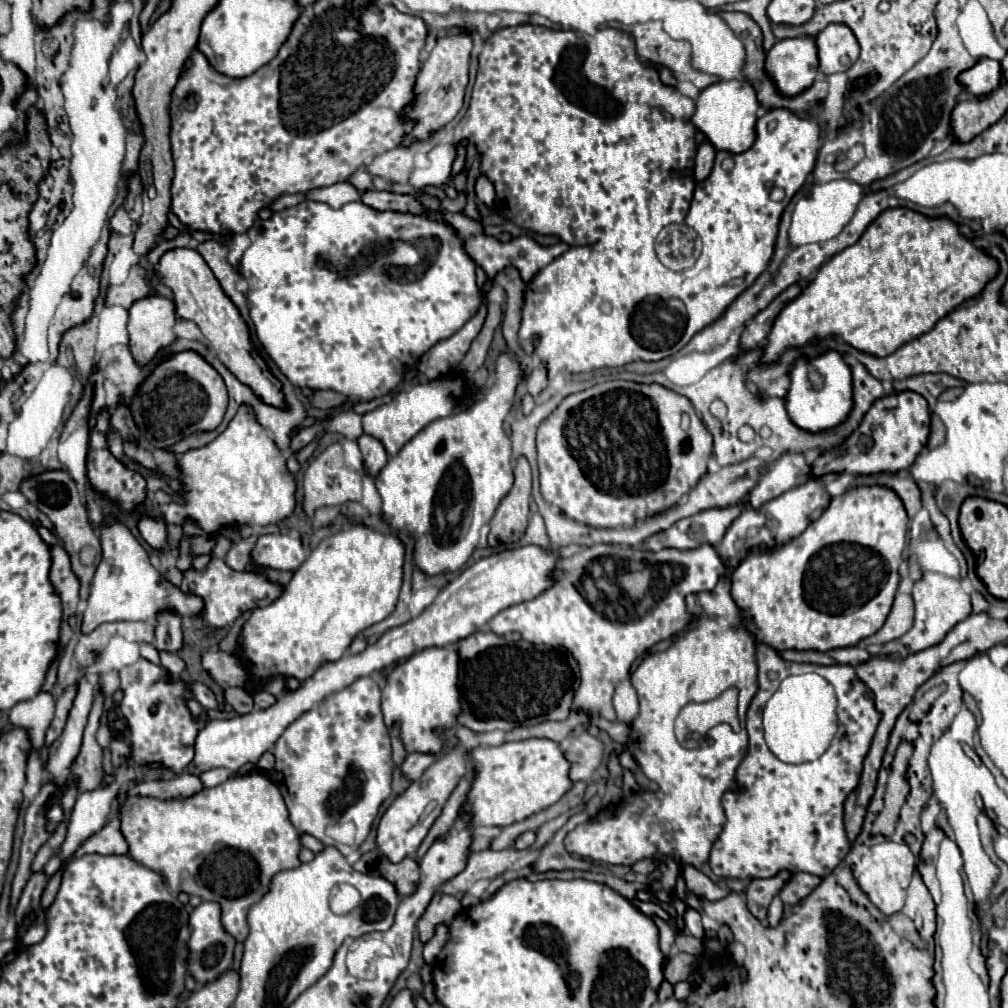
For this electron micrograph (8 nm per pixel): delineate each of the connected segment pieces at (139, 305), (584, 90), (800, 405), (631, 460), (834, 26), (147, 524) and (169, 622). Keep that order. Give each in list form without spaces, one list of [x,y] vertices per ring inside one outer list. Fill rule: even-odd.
[[[148,295],[132,303],[128,309],[128,333],[130,333],[130,351],[136,363],[146,365],[162,347],[168,347],[176,333],[172,325],[176,321],[176,311],[172,299],[160,295]]]
[[[516,25],[516,27],[502,27],[494,31],[480,53],[480,67],[472,91],[472,101],[454,129],[454,143],[460,139],[468,139],[470,145],[478,147],[478,153],[482,157],[480,171],[494,183],[496,187],[496,205],[500,207],[500,213],[516,223],[518,227],[530,229],[540,235],[556,235],[568,245],[576,243],[596,243],[600,237],[614,229],[618,221],[630,221],[636,225],[648,225],[648,227],[666,227],[670,223],[684,223],[684,217],[688,213],[692,191],[696,187],[694,181],[694,157],[696,157],[696,127],[692,125],[694,115],[694,101],[686,95],[682,95],[676,87],[664,85],[660,81],[660,75],[656,67],[644,65],[638,59],[636,45],[630,33],[624,33],[620,29],[598,29],[594,37],[584,35],[582,31],[554,31],[540,25]]]
[[[826,351],[816,357],[798,357],[790,369],[790,389],[786,393],[786,411],[790,419],[806,431],[822,431],[842,423],[852,409],[852,373],[838,351]],[[816,371],[822,379],[820,387],[814,387],[810,373]]]
[[[614,379],[614,381],[604,381],[604,383],[596,383],[584,391],[572,393],[568,397],[564,397],[560,401],[560,405],[540,423],[538,427],[538,469],[540,469],[540,493],[544,497],[546,503],[556,505],[564,515],[568,515],[574,521],[582,521],[590,527],[626,527],[626,525],[634,525],[636,521],[644,521],[648,519],[654,511],[662,511],[670,505],[674,505],[682,495],[686,495],[698,481],[700,477],[706,473],[706,463],[708,457],[712,455],[712,435],[706,429],[704,421],[696,415],[692,403],[684,397],[678,395],[658,383],[632,383],[632,381],[622,381],[622,379]]]
[[[830,23],[824,31],[818,33],[816,43],[818,43],[818,59],[822,73],[846,71],[848,65],[844,65],[844,59],[848,57],[852,65],[860,53],[852,29],[844,23]]]
[[[142,517],[138,529],[140,529],[144,541],[148,545],[152,545],[154,549],[162,549],[166,545],[166,525],[158,517],[156,519]]]
[[[164,613],[156,621],[156,649],[166,649],[166,651],[180,651],[182,649],[182,619]]]

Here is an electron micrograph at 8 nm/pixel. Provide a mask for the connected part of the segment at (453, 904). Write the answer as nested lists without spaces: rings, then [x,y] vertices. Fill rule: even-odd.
[[[434,895],[428,909],[418,919],[420,941],[424,943],[424,941],[432,939],[434,929],[438,925],[448,925],[460,909],[462,909],[462,905],[460,905],[460,901],[456,897],[452,897],[452,895]]]

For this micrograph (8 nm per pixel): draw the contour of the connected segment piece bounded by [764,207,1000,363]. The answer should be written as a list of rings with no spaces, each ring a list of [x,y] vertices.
[[[908,207],[886,209],[868,225],[854,245],[828,259],[816,273],[816,279],[804,287],[800,297],[782,309],[766,341],[764,363],[778,361],[788,347],[800,347],[828,335],[840,335],[846,343],[860,351],[868,351],[870,355],[890,355],[900,345],[928,333],[944,315],[964,301],[978,297],[998,271],[998,261],[966,239],[954,221],[946,217],[932,219]]]

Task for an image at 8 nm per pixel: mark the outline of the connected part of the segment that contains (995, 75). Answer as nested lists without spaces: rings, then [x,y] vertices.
[[[986,57],[960,75],[960,83],[964,83],[966,91],[972,91],[974,95],[988,95],[988,91],[994,91],[1000,85],[1000,81],[1002,81],[1000,61]]]

